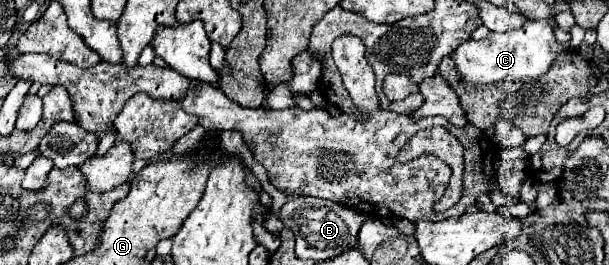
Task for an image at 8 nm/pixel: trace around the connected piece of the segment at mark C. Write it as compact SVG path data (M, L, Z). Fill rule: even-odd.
M554 17L532 21L528 19L520 29L512 29L506 33L490 33L482 41L466 41L454 53L452 59L456 61L456 69L468 83L498 83L498 81L522 81L522 79L536 79L544 75L552 61L560 53L570 51L570 43L558 43L554 37L556 21Z

